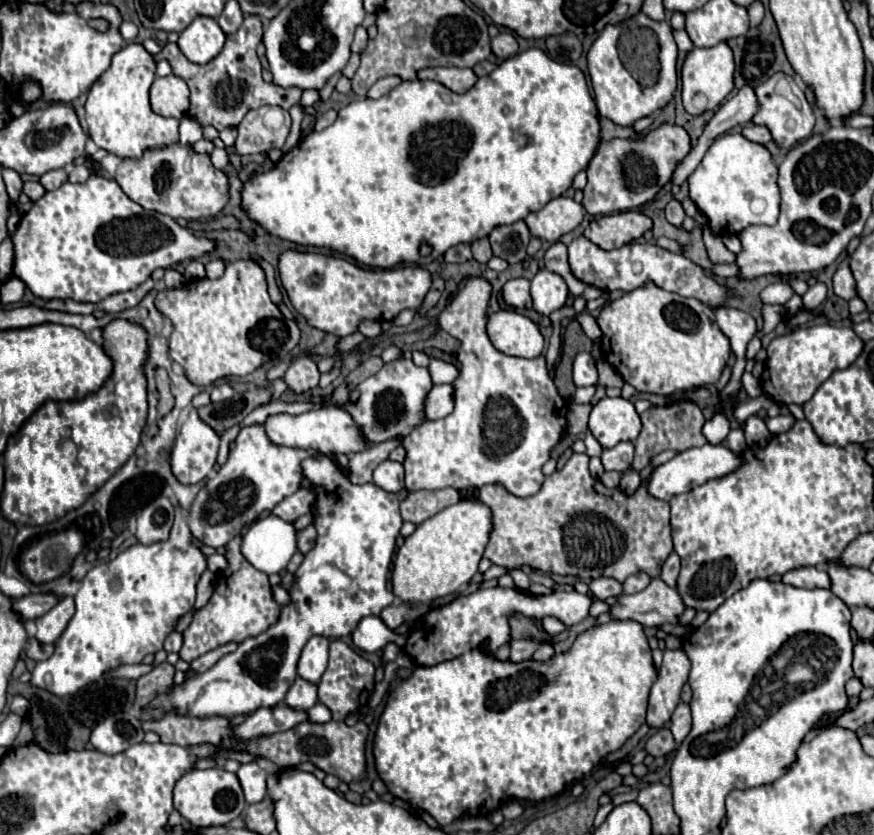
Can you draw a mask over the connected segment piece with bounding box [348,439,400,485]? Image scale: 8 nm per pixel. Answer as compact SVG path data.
M392 439L392 441L386 441L386 443L380 443L380 445L372 445L364 451L358 451L350 463L348 463L348 477L352 483L370 483L372 481L372 471L376 465L380 465L382 461L388 459L390 451L394 447L398 447L400 441L398 439Z

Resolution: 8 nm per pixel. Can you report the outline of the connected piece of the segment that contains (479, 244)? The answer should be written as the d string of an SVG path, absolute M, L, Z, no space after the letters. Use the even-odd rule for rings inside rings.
M478 239L472 243L472 253L474 253L474 259L478 263L488 263L492 259L492 251L490 251L490 243L488 239Z

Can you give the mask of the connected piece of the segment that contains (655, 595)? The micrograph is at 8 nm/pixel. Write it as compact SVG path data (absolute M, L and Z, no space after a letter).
M652 579L650 585L634 595L620 595L616 599L616 605L610 605L610 617L612 619L634 619L646 627L658 627L658 625L666 625L666 623L676 623L678 617L684 611L684 603L678 595L676 589L668 587L662 579Z

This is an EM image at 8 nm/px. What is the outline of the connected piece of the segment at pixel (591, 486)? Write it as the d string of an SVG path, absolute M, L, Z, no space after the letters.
M574 453L562 469L556 469L552 475L544 479L536 495L520 499L516 495L508 495L504 487L494 483L480 487L478 499L484 501L494 513L494 531L484 551L484 557L488 557L494 565L504 565L510 569L530 565L544 573L572 575L582 581L612 577L624 583L626 577L638 571L644 571L650 577L658 577L664 559L672 553L670 507L668 501L648 495L648 477L632 495L626 495L622 489L608 489L600 479L594 479L590 475L588 455Z

